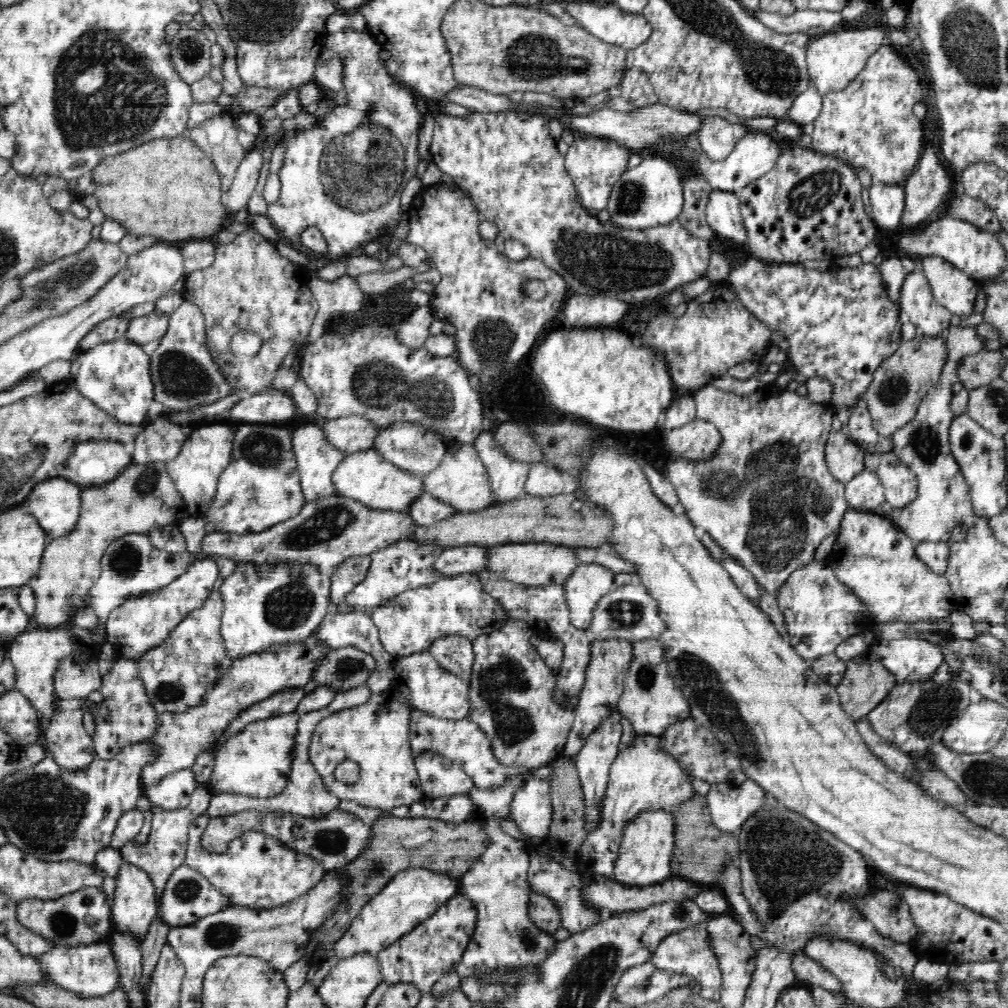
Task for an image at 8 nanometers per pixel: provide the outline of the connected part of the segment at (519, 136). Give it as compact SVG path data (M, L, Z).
M528 110L500 113L472 112L462 117L447 115L446 113L440 114L435 117L432 144L430 144L430 150L428 150L431 154L430 160L438 166L442 173L444 172L444 174L448 174L450 178L453 178L455 186L469 195L483 221L493 222L498 228L498 240L500 240L500 243L504 242L504 240L514 239L526 245L532 258L541 260L546 266L556 271L566 281L568 288L574 290L578 295L615 297L627 303L644 302L644 300L652 300L662 293L668 293L683 284L706 277L708 261L710 260L710 254L712 254L711 244L707 240L691 235L686 228L680 225L678 219L664 226L656 226L645 230L628 230L610 223L601 224L591 210L584 208L580 204L574 181L565 167L565 158L558 151L557 141L550 135L548 122L551 119L549 115L538 114Z

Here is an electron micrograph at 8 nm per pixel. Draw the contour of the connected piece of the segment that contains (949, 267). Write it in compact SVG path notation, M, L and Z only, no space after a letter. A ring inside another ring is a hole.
M938 255L922 258L919 266L928 279L933 297L948 312L961 317L973 313L974 300L982 283Z

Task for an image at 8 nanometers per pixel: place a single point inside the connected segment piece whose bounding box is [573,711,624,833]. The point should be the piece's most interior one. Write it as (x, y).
(593, 762)

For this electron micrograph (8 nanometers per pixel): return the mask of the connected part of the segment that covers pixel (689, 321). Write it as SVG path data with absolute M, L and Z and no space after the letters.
M722 281L714 282L705 293L688 301L680 318L672 317L668 310L650 315L641 341L643 346L663 355L675 390L689 390L694 394L734 365L744 361L760 364L770 347L771 334L772 330L738 300L729 284Z

